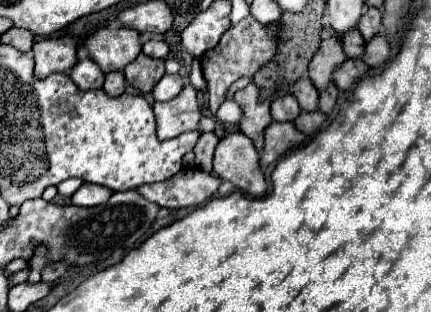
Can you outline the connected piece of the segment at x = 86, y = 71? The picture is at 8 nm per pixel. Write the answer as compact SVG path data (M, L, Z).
M85 57L85 59L81 59L71 69L71 79L83 91L87 91L87 89L101 89L103 87L105 73L99 69L99 65L93 59Z

